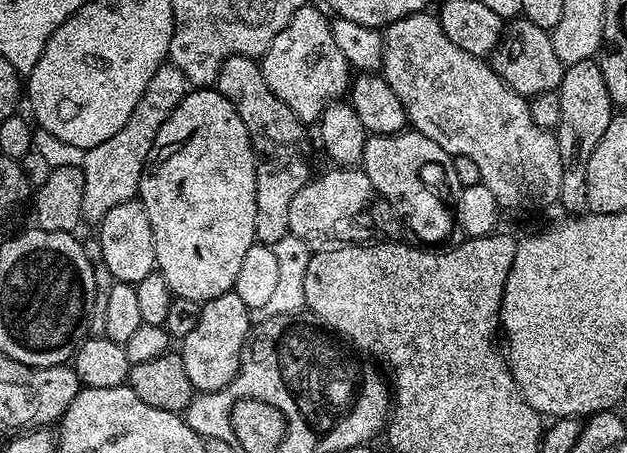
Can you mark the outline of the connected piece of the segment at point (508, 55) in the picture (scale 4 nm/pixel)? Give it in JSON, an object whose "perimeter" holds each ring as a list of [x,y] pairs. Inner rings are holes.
{"perimeter":[[[524,17],[511,18],[505,24],[502,39],[488,62],[513,91],[527,97],[557,91],[564,70],[560,57],[556,57],[556,51],[552,49],[550,32],[540,29],[540,25],[532,25],[532,21]]]}

